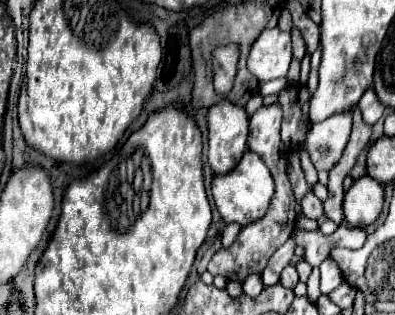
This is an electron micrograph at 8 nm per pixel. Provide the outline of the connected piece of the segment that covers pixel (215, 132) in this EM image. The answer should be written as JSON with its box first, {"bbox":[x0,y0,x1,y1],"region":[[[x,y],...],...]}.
{"bbox":[207,101,249,175],"region":[[[219,101],[207,111],[209,151],[207,163],[215,175],[229,173],[247,149],[249,117],[243,107],[231,101]]]}

